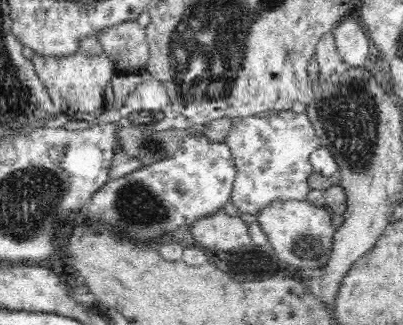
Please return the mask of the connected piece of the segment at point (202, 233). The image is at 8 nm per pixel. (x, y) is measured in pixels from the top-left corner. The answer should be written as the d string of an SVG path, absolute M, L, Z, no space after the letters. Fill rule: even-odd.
M223 210L196 217L188 225L195 245L217 250L233 250L237 246L251 244L248 225L241 217L230 216Z

